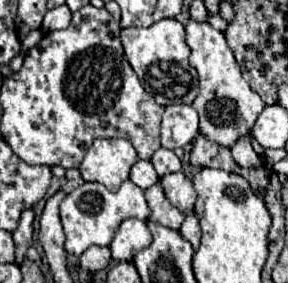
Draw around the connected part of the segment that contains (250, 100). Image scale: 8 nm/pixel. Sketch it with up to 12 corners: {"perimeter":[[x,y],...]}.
{"perimeter":[[185,25],[199,133],[231,149],[265,103],[221,31]]}

